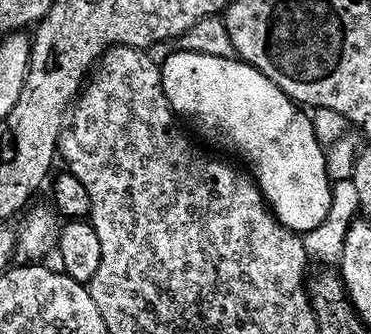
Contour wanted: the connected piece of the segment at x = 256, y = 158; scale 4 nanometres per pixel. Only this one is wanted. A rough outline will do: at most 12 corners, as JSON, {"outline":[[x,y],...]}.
{"outline":[[173,53],[164,93],[293,233],[333,199],[310,114],[251,63]]}

